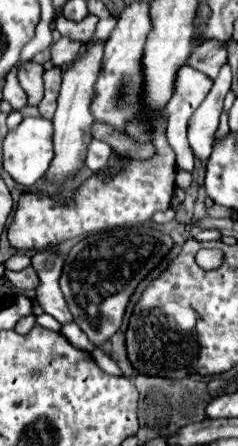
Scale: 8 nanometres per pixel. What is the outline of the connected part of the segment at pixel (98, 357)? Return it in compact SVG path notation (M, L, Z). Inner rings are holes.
M98 349L98 351L92 351L92 357L94 357L94 361L98 363L98 367L100 367L102 371L108 371L110 375L122 375L122 371L118 369L118 365L116 365L106 353L102 353L100 349Z

